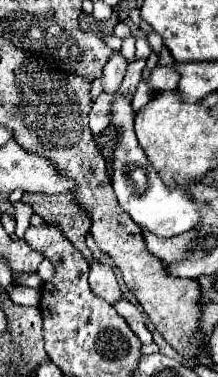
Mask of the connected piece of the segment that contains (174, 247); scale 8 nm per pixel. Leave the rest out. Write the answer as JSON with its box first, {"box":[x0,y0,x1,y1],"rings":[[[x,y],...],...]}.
{"box":[141,229,197,261],"rings":[[[143,229],[141,233],[145,237],[147,249],[155,257],[159,257],[161,261],[181,261],[181,259],[185,259],[189,255],[189,243],[193,241],[193,237],[197,237],[197,229],[191,229],[189,233],[175,235],[175,237],[169,237],[169,239],[157,237],[157,235],[149,233],[147,229]]]}

